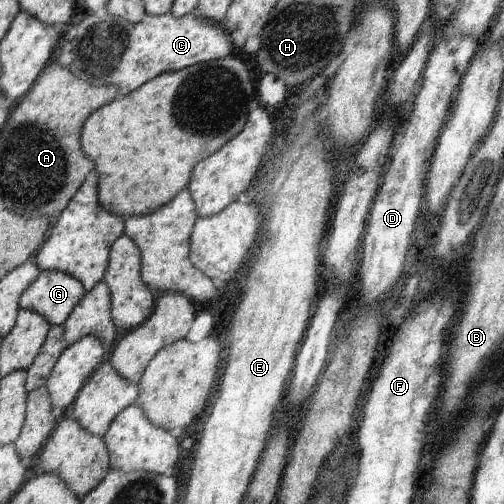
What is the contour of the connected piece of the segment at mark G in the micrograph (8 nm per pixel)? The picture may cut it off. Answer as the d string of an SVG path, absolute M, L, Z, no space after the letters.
M43 271L24 294L21 307L43 314L53 325L65 325L87 290L82 281L60 271Z

